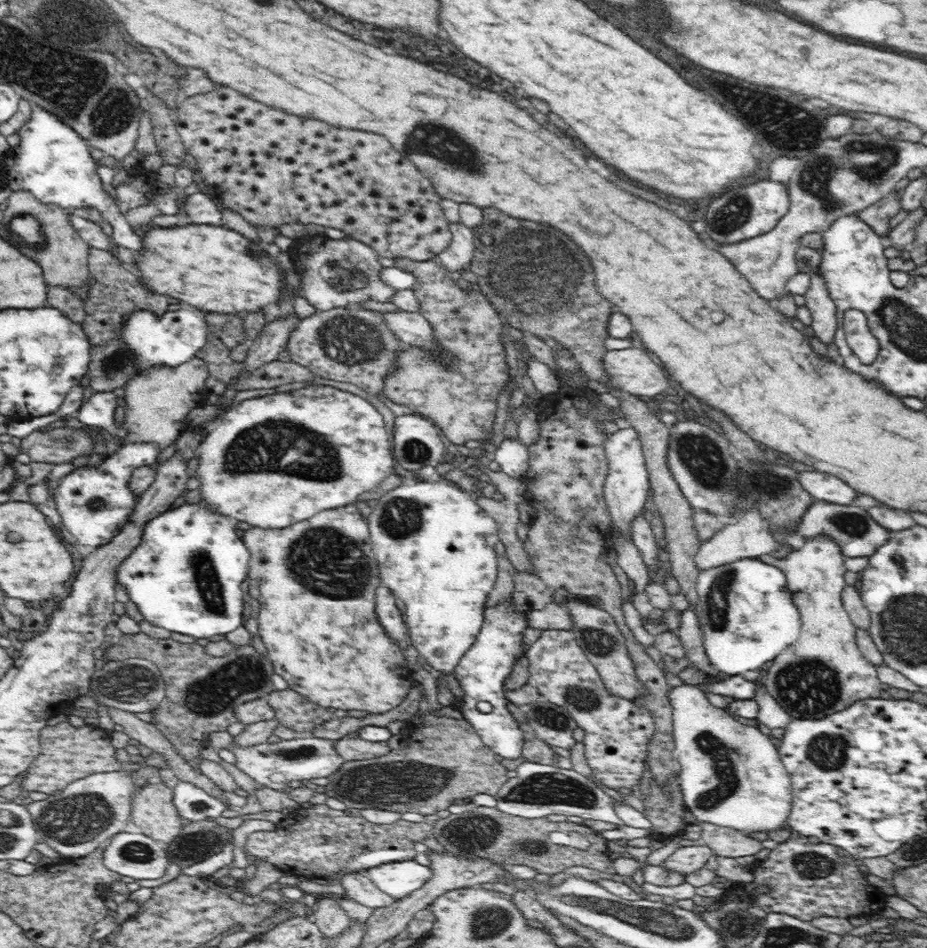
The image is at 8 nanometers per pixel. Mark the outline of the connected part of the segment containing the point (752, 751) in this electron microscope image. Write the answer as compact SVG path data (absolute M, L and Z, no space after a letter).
M682 685L676 688L671 688L668 692L668 699L672 706L673 712L673 739L675 744L675 750L673 758L678 762L678 783L680 794L683 796L683 804L687 807L687 810L692 812L695 816L695 823L707 822L710 824L716 824L718 826L725 826L726 828L733 828L746 834L757 835L759 837L765 837L768 832L774 832L774 830L782 830L784 824L787 823L788 816L790 816L790 808L792 808L792 784L790 784L790 776L788 771L782 763L782 759L776 746L770 741L768 736L764 736L758 728L751 725L744 725L734 718L732 714L727 713L722 708L717 708L712 705L708 699L706 699L705 692L692 686Z

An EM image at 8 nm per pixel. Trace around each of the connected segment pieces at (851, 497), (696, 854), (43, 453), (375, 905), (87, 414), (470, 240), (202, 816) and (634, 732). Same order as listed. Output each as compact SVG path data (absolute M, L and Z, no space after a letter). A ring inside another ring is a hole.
M813 470L799 473L799 480L815 500L826 503L852 505L858 494L842 480Z
M683 846L676 849L662 865L668 871L676 871L683 876L688 876L688 874L704 867L706 862L714 858L715 855L715 852L708 846Z
M54 428L46 432L35 431L22 439L21 452L30 456L31 462L51 465L72 463L78 456L93 454L92 430L80 428Z
M363 872L346 873L340 883L346 891L346 898L372 910L391 906L395 902L394 897L379 890Z
M89 391L84 405L75 416L84 425L105 429L113 438L124 438L128 436L128 431L115 425L117 407L117 397L112 391Z
M449 223L452 233L450 244L438 253L435 258L437 262L446 267L446 270L453 276L468 268L475 253L475 236L472 229L468 229L464 224Z
M182 781L173 788L173 803L186 823L215 819L222 816L223 810L232 809L198 786Z
M543 630L539 634L525 652L531 675L528 684L538 689L544 700L566 709L577 726L585 730L584 754L595 778L617 791L630 789L639 784L644 772L649 740L655 731L653 716L647 708L637 706L633 700L614 696L606 690L597 668L590 662L575 635L571 630Z

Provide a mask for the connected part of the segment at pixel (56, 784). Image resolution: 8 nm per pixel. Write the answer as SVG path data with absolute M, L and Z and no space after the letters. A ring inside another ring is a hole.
M68 721L55 726L46 725L39 736L41 754L26 770L27 773L21 782L23 792L36 791L52 795L75 780L91 774L120 771L120 762L114 757L116 750L110 746L106 735L109 735L106 730L94 728L89 724L79 728L70 725Z

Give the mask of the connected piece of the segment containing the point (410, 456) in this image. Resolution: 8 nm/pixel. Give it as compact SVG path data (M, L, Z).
M398 416L394 424L394 454L396 461L405 470L419 472L424 466L436 467L443 454L447 454L440 434L428 418L422 416Z

